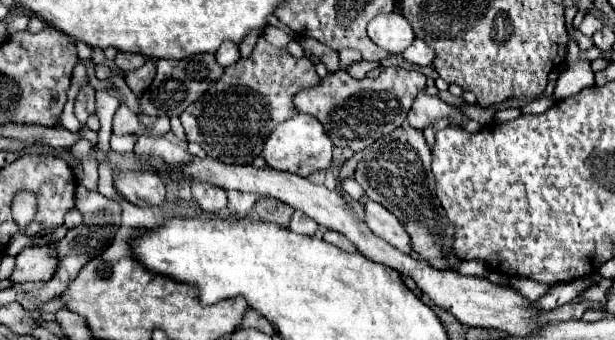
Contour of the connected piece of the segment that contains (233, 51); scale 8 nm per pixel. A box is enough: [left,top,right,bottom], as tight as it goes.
[215,42,241,68]

